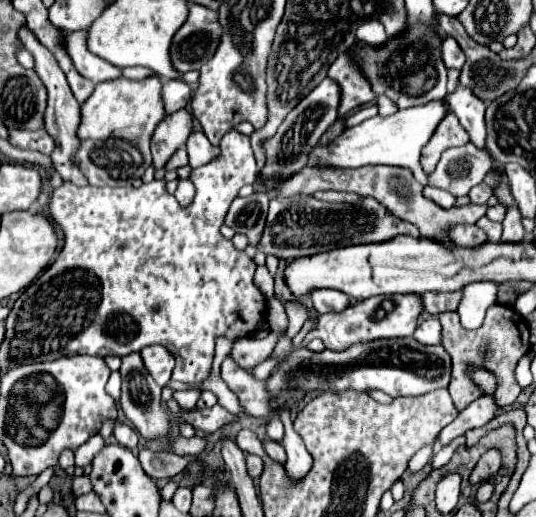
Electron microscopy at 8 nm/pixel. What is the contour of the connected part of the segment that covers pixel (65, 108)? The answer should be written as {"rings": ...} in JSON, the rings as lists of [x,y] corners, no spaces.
{"rings":[[[22,25],[20,29],[18,29],[18,41],[22,43],[22,47],[26,49],[26,51],[30,51],[32,53],[32,57],[34,57],[34,69],[36,69],[36,73],[38,73],[38,77],[42,79],[42,83],[46,85],[46,89],[48,89],[48,107],[46,107],[46,115],[44,115],[44,123],[46,123],[46,131],[48,131],[48,135],[54,139],[54,143],[56,143],[56,147],[54,147],[54,153],[50,155],[52,157],[52,163],[54,163],[54,169],[60,173],[60,177],[64,179],[64,181],[68,181],[68,183],[74,183],[74,185],[78,185],[78,187],[84,187],[84,185],[88,185],[88,179],[86,179],[86,175],[82,173],[82,169],[74,163],[74,155],[76,155],[76,151],[80,149],[80,139],[78,139],[78,125],[80,125],[80,105],[78,105],[78,101],[74,99],[74,95],[72,95],[72,91],[70,91],[70,87],[68,87],[68,81],[66,81],[66,75],[64,75],[64,71],[60,69],[60,65],[58,65],[58,61],[54,59],[54,55],[36,39],[36,35],[26,27],[26,25]]]}

